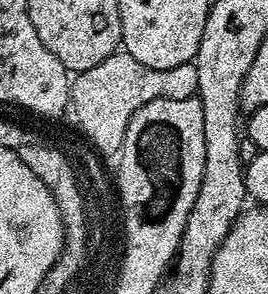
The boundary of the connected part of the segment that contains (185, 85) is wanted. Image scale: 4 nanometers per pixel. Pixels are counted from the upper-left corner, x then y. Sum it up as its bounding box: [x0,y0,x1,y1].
[70,51,198,159]

